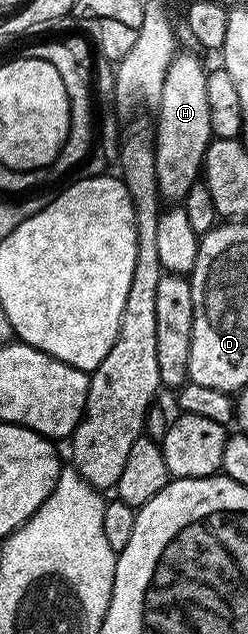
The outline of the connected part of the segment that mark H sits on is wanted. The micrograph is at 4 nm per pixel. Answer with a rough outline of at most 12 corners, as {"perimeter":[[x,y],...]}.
{"perimeter":[[176,54],[154,116],[157,189],[175,205],[211,144],[208,68]]}

